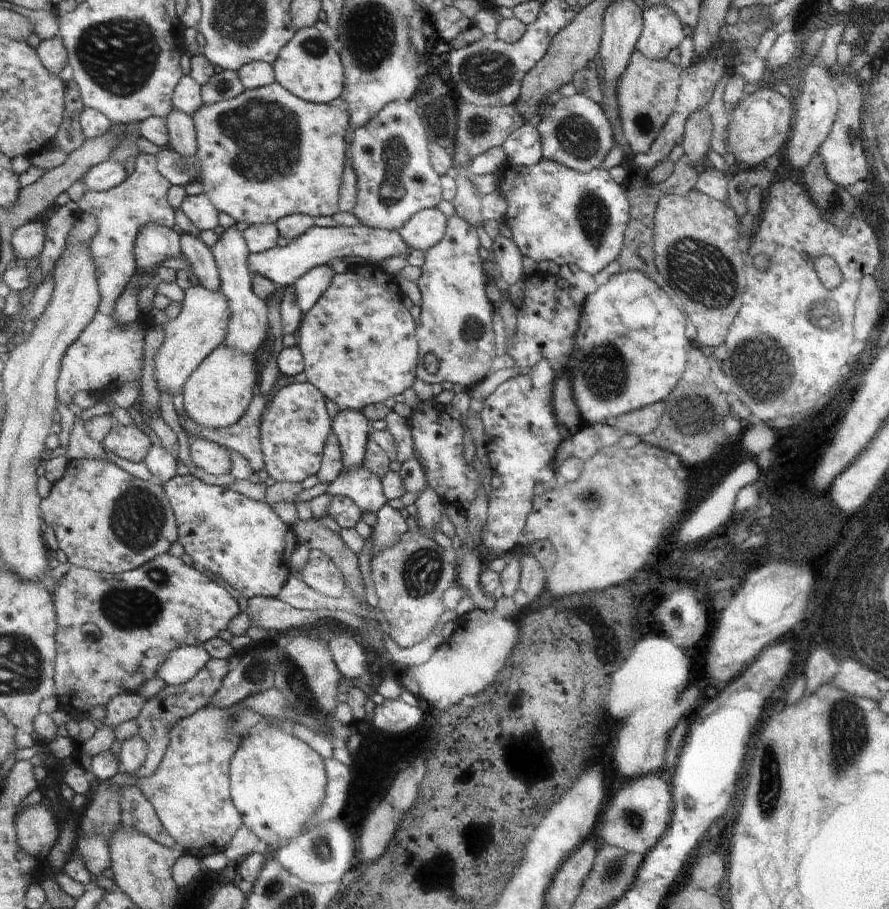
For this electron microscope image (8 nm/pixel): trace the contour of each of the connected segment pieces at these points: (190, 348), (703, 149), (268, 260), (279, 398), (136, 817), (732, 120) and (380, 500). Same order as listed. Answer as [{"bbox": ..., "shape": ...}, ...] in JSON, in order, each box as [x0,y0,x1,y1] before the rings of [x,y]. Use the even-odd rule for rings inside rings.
[{"bbox":[149,285,231,396],"shape":[[[197,285],[186,290],[185,302],[181,312],[173,319],[167,318],[165,309],[153,308],[149,313],[149,320],[164,330],[164,343],[154,355],[154,379],[157,386],[175,396],[182,394],[185,382],[189,376],[201,366],[201,363],[218,347],[224,344],[229,334],[229,320],[231,320],[231,306],[225,292],[211,290]]]},{"bbox":[682,108,711,166],"shape":[[[697,108],[689,114],[689,122],[686,122],[685,142],[682,144],[684,152],[689,156],[689,164],[695,166],[709,150],[709,138],[711,138],[711,122],[707,118],[707,110]]]},{"bbox":[249,225,411,287],"shape":[[[365,225],[356,227],[319,227],[315,226],[299,236],[297,240],[289,242],[285,247],[275,247],[262,253],[249,254],[249,270],[251,274],[261,274],[273,280],[281,287],[295,284],[309,270],[315,266],[329,264],[335,258],[344,257],[348,260],[361,258],[366,264],[377,264],[393,256],[405,257],[411,247],[397,230],[375,229]]]},{"bbox":[260,381,334,483],"shape":[[[309,381],[283,387],[274,396],[262,419],[260,437],[266,472],[276,481],[299,483],[321,470],[325,445],[334,423],[325,402],[321,390]]]},{"bbox":[121,787,178,848],"shape":[[[138,787],[121,788],[122,825],[127,828],[137,828],[139,832],[147,834],[167,848],[177,848],[178,844],[165,830],[163,823],[157,816],[153,804],[145,798],[145,794]]]},{"bbox":[723,87,793,169],"shape":[[[761,87],[743,100],[727,115],[728,123],[723,137],[727,151],[739,164],[745,164],[748,169],[762,167],[763,160],[777,154],[779,148],[786,143],[793,110],[787,97],[775,92],[772,87]]]},{"bbox":[326,466,388,513],"shape":[[[365,466],[345,468],[326,489],[326,494],[348,496],[363,513],[379,512],[388,502],[382,479]]]}]

